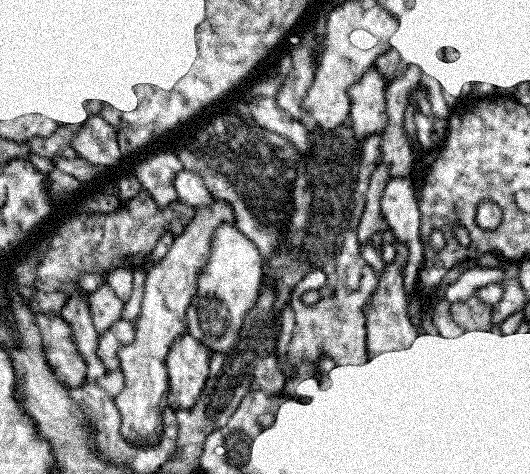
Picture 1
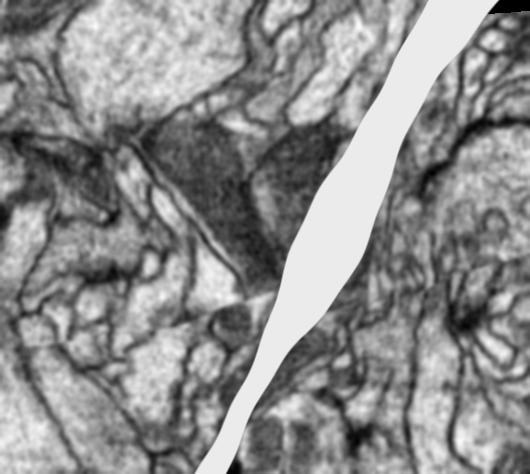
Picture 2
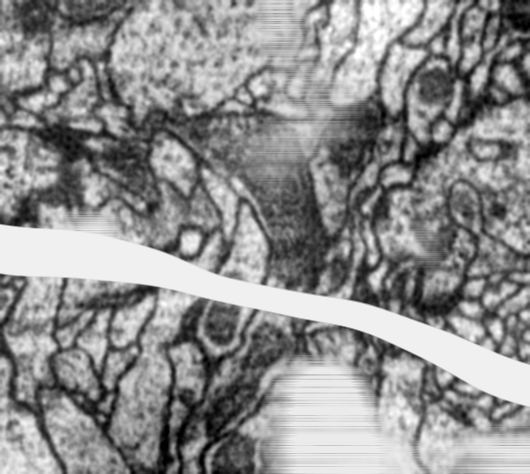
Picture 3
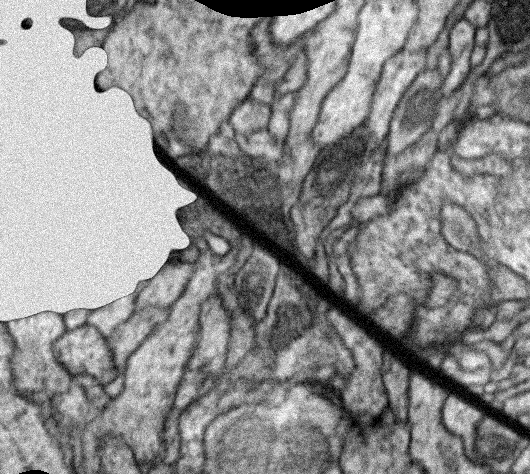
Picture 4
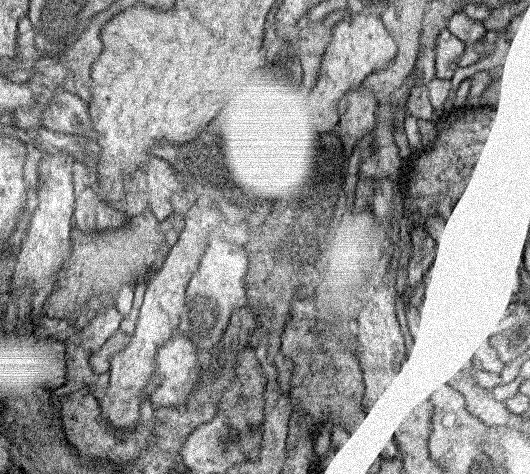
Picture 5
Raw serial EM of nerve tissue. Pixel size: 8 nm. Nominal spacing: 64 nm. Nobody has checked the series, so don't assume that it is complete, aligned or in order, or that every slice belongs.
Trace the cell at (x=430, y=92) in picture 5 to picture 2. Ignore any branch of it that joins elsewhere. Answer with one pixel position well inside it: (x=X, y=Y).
(x=463, y=112)

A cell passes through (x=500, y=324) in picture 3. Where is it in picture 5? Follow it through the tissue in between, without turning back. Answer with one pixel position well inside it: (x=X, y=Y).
(x=528, y=371)

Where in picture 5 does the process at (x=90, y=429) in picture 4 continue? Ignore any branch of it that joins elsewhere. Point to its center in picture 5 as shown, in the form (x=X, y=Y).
(x=163, y=305)

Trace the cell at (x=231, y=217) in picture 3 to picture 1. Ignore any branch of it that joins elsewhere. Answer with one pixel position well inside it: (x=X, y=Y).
(x=189, y=188)

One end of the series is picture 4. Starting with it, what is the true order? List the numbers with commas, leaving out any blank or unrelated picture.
4, 3, 2, 1, 5

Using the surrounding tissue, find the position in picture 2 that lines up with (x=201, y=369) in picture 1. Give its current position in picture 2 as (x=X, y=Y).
(x=220, y=366)

